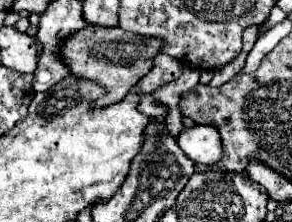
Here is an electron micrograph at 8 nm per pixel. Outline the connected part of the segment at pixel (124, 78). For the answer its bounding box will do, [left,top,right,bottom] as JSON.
[59,24,161,108]

